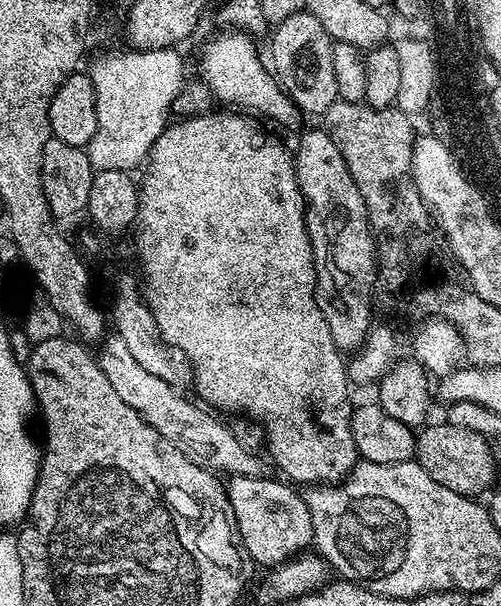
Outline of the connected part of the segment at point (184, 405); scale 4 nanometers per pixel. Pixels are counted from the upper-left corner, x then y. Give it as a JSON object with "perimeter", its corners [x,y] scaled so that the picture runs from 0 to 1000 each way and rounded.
{"perimeter":[[[232,550],[212,551],[198,568],[198,578],[202,581],[192,581],[190,597],[206,609],[206,622],[222,629],[222,642],[238,649],[238,662],[261,668],[261,675],[269,675],[269,682],[277,682],[301,701],[301,708],[333,721],[333,728],[341,728],[341,734],[355,738],[381,761],[427,781],[451,777],[451,785],[457,787],[521,787],[531,782],[527,761],[509,746],[495,744],[487,728],[445,693],[431,691],[441,688],[407,670],[391,672],[381,660],[367,658],[353,647],[359,644],[347,634],[325,629],[325,622],[309,622],[309,616],[299,616],[295,609],[285,609],[285,602],[277,602],[277,596],[261,589],[246,556]]]}

